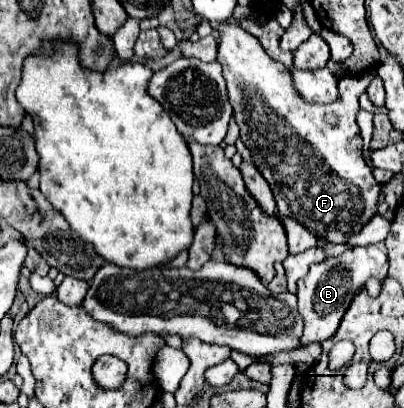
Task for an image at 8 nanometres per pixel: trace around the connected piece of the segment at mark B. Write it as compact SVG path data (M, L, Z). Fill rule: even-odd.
M382 243L368 245L368 247L354 247L350 251L344 251L342 257L326 257L322 263L316 263L308 269L308 273L302 277L298 285L298 309L304 317L304 335L302 343L322 343L324 339L332 337L352 303L354 295L366 285L370 277L384 279L388 273L388 259L386 249Z

